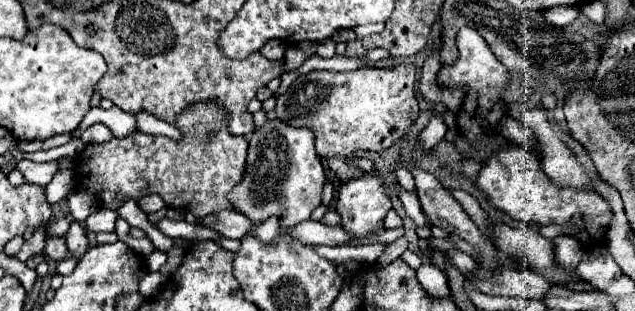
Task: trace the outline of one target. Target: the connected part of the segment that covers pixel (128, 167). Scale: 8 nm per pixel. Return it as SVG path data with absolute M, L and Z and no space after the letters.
M206 100L206 102L190 104L172 122L172 126L182 132L180 140L132 132L126 138L112 138L110 142L104 142L104 144L88 144L74 158L76 184L78 184L78 188L84 188L86 192L90 192L100 206L110 208L110 210L118 210L126 202L126 198L132 198L138 202L140 198L150 196L150 194L162 196L166 200L166 206L180 208L184 212L192 212L192 204L194 204L196 218L206 218L206 216L218 214L222 210L234 210L232 202L226 196L244 178L248 144L246 144L244 136L234 136L228 130L228 122L230 122L228 118L230 118L230 114L222 106L218 108L216 102Z

